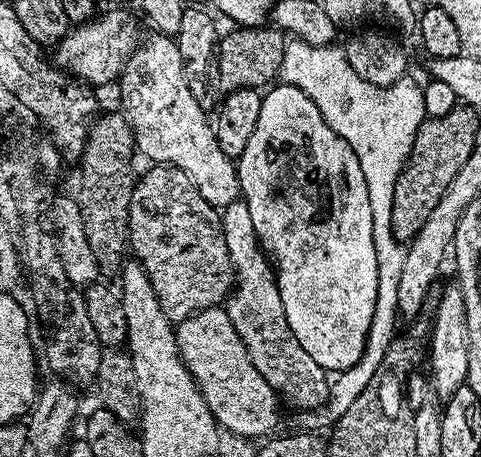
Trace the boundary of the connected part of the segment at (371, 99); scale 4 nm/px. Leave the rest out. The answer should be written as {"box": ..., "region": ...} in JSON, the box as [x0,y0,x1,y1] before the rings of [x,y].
{"box":[279,39,430,430],"region":[[[289,39],[284,45],[279,79],[294,86],[318,106],[322,118],[354,150],[358,166],[366,178],[366,194],[370,194],[370,218],[374,218],[374,254],[378,254],[378,298],[375,302],[374,318],[370,324],[366,350],[355,368],[347,368],[331,381],[329,397],[324,407],[314,413],[315,422],[325,430],[331,429],[350,410],[354,398],[366,390],[370,378],[378,370],[386,350],[398,335],[396,320],[398,311],[398,282],[402,275],[405,249],[401,247],[392,229],[394,210],[394,188],[404,173],[408,155],[414,146],[414,138],[425,122],[424,86],[430,77],[425,67],[411,67],[409,78],[400,80],[398,86],[376,87],[364,81],[350,66],[343,47],[311,45],[300,39]]]}

